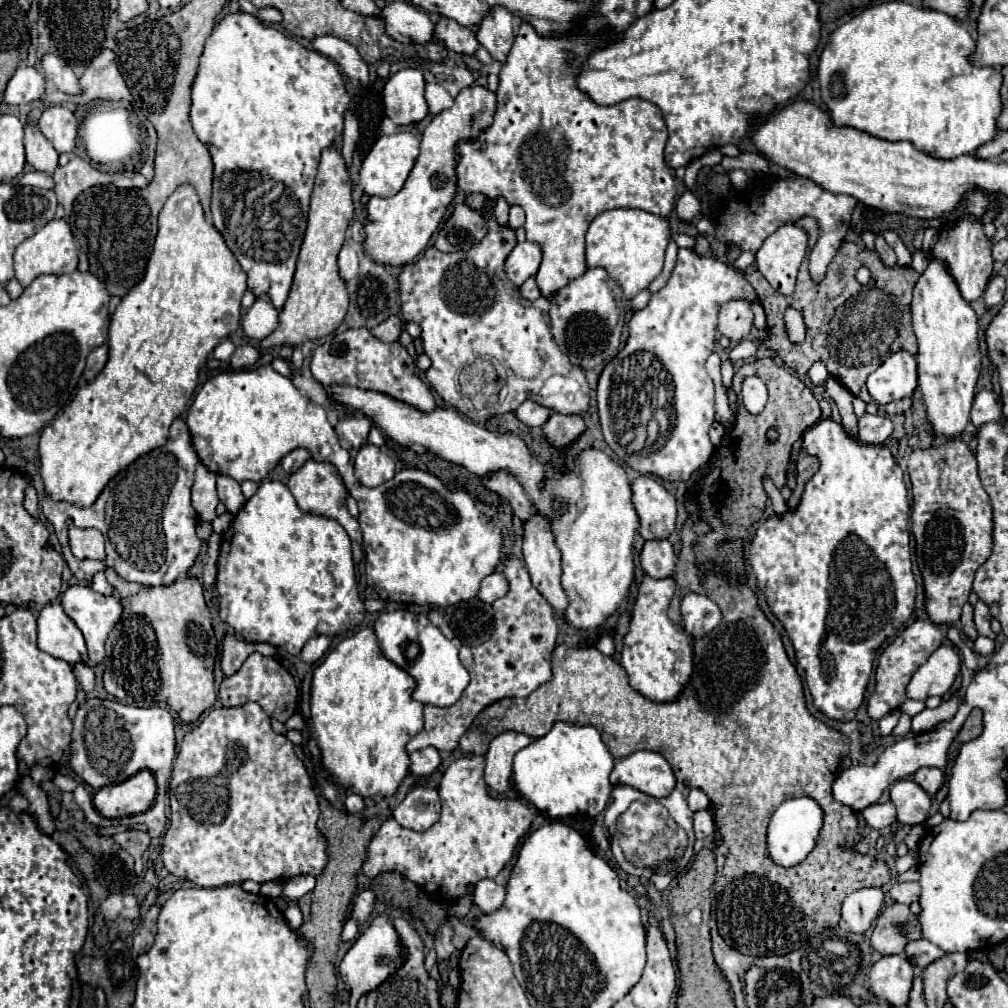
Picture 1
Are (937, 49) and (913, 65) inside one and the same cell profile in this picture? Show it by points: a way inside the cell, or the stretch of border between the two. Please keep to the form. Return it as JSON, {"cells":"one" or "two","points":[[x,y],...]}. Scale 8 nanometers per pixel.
{"cells":"one","points":[[929,61]]}

